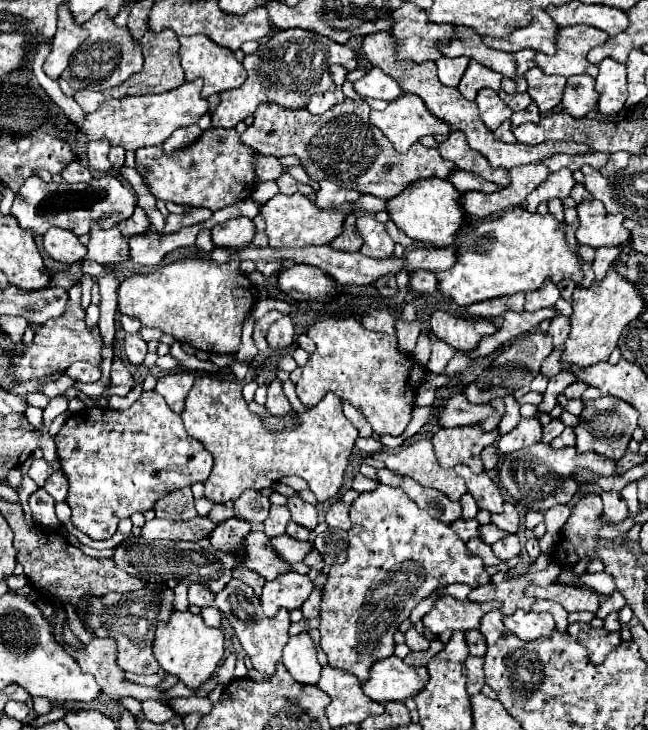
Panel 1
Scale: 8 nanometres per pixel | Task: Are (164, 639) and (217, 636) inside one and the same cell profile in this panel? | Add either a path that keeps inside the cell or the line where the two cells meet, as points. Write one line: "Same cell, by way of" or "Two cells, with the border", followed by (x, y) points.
Same cell, by way of (188, 648)

